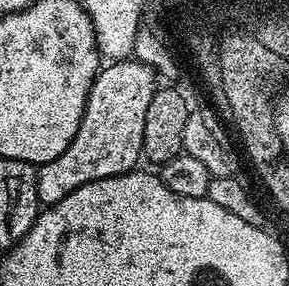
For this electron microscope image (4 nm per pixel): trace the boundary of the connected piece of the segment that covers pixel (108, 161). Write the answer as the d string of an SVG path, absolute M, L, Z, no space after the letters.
M135 58L107 63L99 71L92 82L76 138L68 142L68 150L64 150L60 158L38 168L39 205L55 204L88 182L133 172L139 167L138 160L143 159L144 117L148 115L148 106L156 91L154 80L155 70Z

